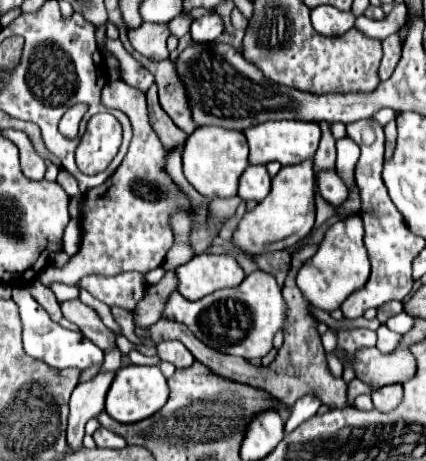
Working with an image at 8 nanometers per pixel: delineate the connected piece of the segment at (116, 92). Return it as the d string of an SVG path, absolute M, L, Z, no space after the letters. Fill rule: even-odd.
M122 80L108 82L102 90L102 104L106 108L122 110L132 124L132 142L130 152L124 156L120 168L110 176L110 184L90 190L84 196L84 214L82 214L82 242L76 256L64 268L46 266L38 280L50 288L54 282L76 286L82 276L104 274L116 276L120 272L136 270L150 272L164 262L166 252L174 244L174 232L170 218L174 212L186 212L190 218L190 246L194 254L202 254L212 246L212 240L218 236L220 228L210 228L208 218L196 222L192 200L180 190L180 186L166 172L166 150L158 140L156 132L148 122L146 98L140 90L128 86Z

